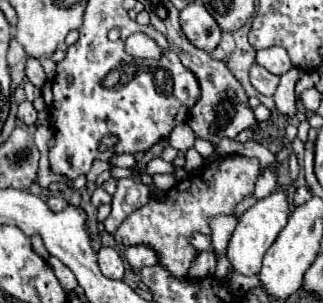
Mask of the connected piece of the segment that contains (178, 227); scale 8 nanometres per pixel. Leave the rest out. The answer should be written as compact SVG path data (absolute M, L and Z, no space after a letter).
M243 155L223 157L215 163L203 165L199 171L191 173L185 181L177 183L165 199L151 201L143 205L141 209L133 211L121 227L113 233L115 241L121 245L139 245L145 243L153 247L159 253L159 263L165 265L171 275L185 277L189 271L189 263L193 261L193 255L197 251L189 245L189 237L195 231L201 231L209 235L207 219L211 215L231 215L235 211L235 205L245 197L253 193L253 183L257 179L259 161L249 159Z

